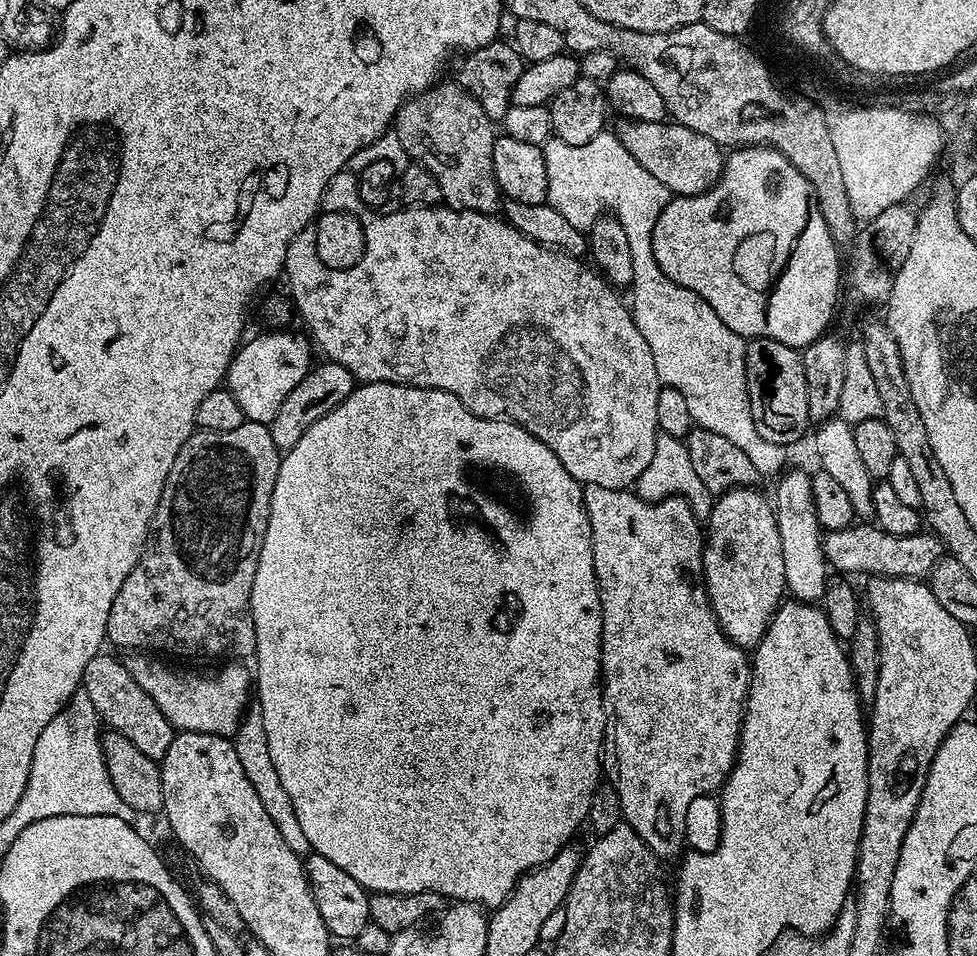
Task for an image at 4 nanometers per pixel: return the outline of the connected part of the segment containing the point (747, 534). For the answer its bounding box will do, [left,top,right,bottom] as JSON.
[704,487,788,650]

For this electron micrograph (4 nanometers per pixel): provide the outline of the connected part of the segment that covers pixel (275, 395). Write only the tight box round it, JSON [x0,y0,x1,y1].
[226,332,314,425]

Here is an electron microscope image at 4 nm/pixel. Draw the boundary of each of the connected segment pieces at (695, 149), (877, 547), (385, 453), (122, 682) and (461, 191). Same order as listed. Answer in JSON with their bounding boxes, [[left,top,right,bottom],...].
[[614,119,726,196],[822,523,942,580],[252,383,604,910],[82,654,174,762],[394,82,502,214]]

